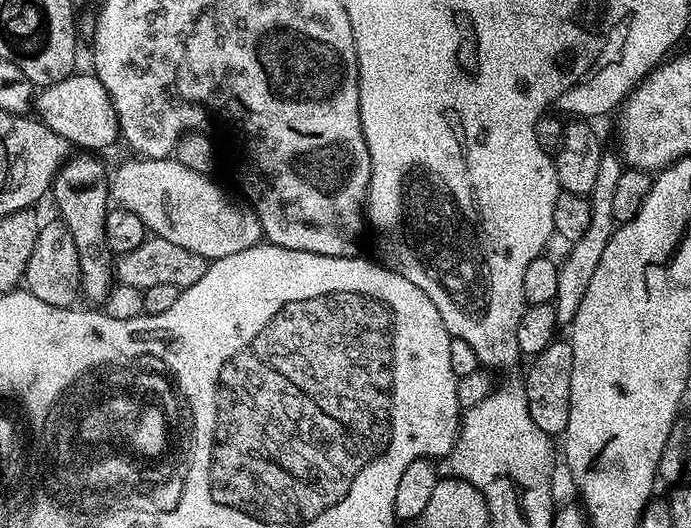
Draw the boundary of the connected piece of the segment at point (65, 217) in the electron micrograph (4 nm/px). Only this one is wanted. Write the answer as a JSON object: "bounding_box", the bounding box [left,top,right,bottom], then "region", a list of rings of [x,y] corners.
{"bounding_box":[50,154,114,302],"region":[[[76,154],[65,160],[64,165],[56,171],[50,189],[51,199],[56,199],[59,219],[74,234],[74,246],[78,246],[78,266],[80,267],[80,291],[83,299],[103,302],[114,283],[114,256],[108,251],[106,242],[106,214],[110,207],[110,176],[95,160],[92,154]]]}

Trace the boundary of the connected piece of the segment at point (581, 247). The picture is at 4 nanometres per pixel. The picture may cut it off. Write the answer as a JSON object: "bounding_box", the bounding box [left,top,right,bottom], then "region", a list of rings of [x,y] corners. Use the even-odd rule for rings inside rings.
{"bounding_box":[555,151,626,326],"region":[[[605,151],[598,162],[598,179],[594,181],[594,190],[590,197],[590,226],[582,238],[571,241],[568,253],[558,264],[558,294],[555,298],[556,322],[560,326],[571,325],[574,314],[578,314],[578,306],[582,306],[582,298],[586,294],[586,286],[590,286],[590,278],[594,278],[594,270],[606,250],[606,242],[617,230],[614,218],[614,193],[618,186],[618,178],[626,170],[626,165],[615,151]]]}

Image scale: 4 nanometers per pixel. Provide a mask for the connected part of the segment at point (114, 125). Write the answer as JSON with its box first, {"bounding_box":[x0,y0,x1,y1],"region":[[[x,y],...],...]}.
{"bounding_box":[34,74,121,150],"region":[[[73,74],[62,82],[54,82],[39,89],[34,100],[34,112],[54,134],[66,138],[69,145],[80,150],[96,150],[92,148],[108,148],[115,140],[121,139],[118,114],[114,110],[114,102],[110,102],[110,94],[106,94],[106,86],[94,74],[80,76]]]}

